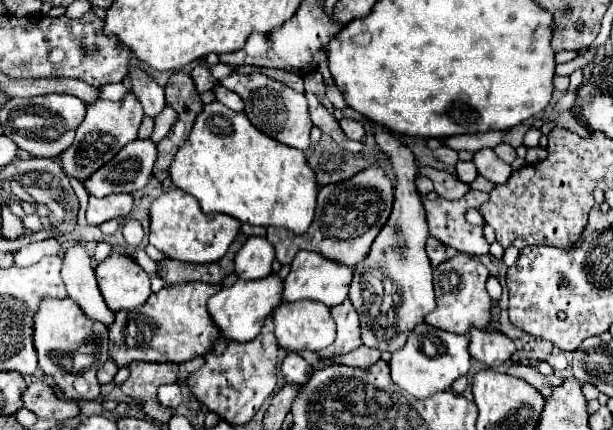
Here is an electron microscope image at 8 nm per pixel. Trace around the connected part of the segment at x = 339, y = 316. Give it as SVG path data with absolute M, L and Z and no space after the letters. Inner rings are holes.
M343 301L341 305L331 309L331 315L337 323L337 339L331 343L331 347L323 349L319 355L331 357L331 355L347 355L361 347L361 327L359 327L359 315L353 309L351 301Z

